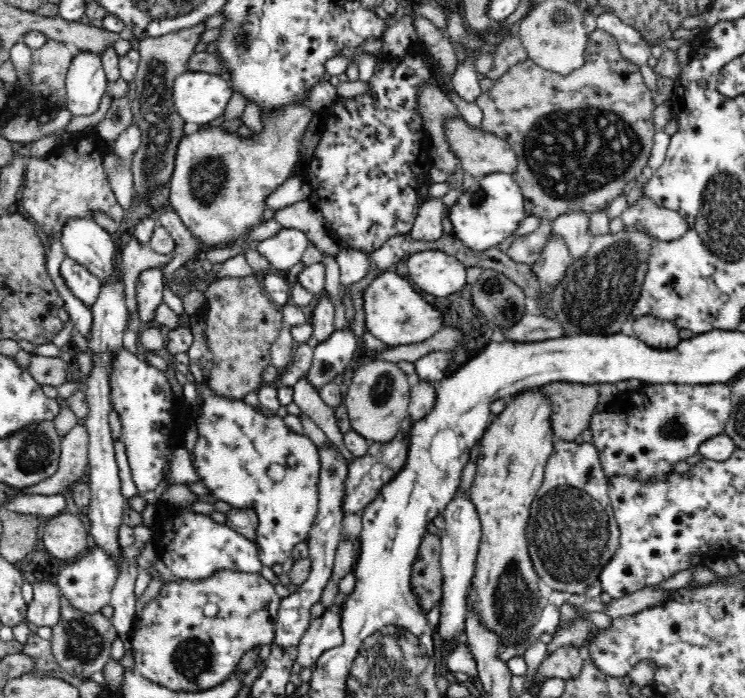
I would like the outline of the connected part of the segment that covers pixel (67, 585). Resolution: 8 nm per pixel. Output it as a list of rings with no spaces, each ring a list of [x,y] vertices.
[[[96,545],[88,551],[88,554],[74,563],[67,564],[57,573],[56,585],[78,609],[88,613],[99,612],[101,607],[110,604],[111,590],[118,572],[116,557],[110,551],[104,551],[104,547]]]

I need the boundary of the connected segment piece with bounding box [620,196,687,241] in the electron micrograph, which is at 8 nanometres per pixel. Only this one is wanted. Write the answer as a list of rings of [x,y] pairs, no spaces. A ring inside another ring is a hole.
[[[642,198],[621,213],[625,225],[642,223],[645,230],[662,240],[676,240],[687,229],[684,219],[673,210],[658,208],[649,198]]]

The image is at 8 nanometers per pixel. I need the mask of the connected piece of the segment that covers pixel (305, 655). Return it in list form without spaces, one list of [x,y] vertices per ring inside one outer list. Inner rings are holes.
[[[339,604],[311,620],[308,630],[303,632],[298,641],[296,664],[308,668],[325,650],[340,646],[343,636],[339,626]]]

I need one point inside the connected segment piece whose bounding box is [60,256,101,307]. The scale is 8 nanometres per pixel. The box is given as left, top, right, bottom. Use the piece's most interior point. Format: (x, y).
(85, 285)

